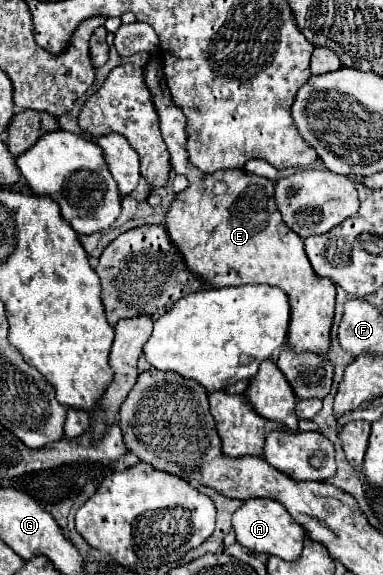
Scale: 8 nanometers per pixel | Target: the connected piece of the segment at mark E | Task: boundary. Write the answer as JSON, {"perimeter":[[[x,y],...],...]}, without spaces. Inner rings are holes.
{"perimeter":[[[157,53],[151,55],[151,61],[145,69],[147,71],[143,71],[143,79],[159,113],[161,135],[171,153],[173,171],[183,173],[191,181],[183,193],[175,195],[165,215],[165,231],[177,251],[183,253],[185,265],[189,265],[189,271],[201,277],[201,281],[205,281],[209,287],[267,283],[283,289],[291,303],[287,345],[295,353],[311,351],[317,355],[327,355],[331,351],[335,285],[313,271],[303,249],[303,239],[283,223],[273,201],[273,181],[245,173],[241,169],[205,175],[193,167],[187,157],[183,157],[187,155],[185,113],[173,105],[163,73],[163,63]],[[215,181],[227,187],[219,195],[213,191]]]}

